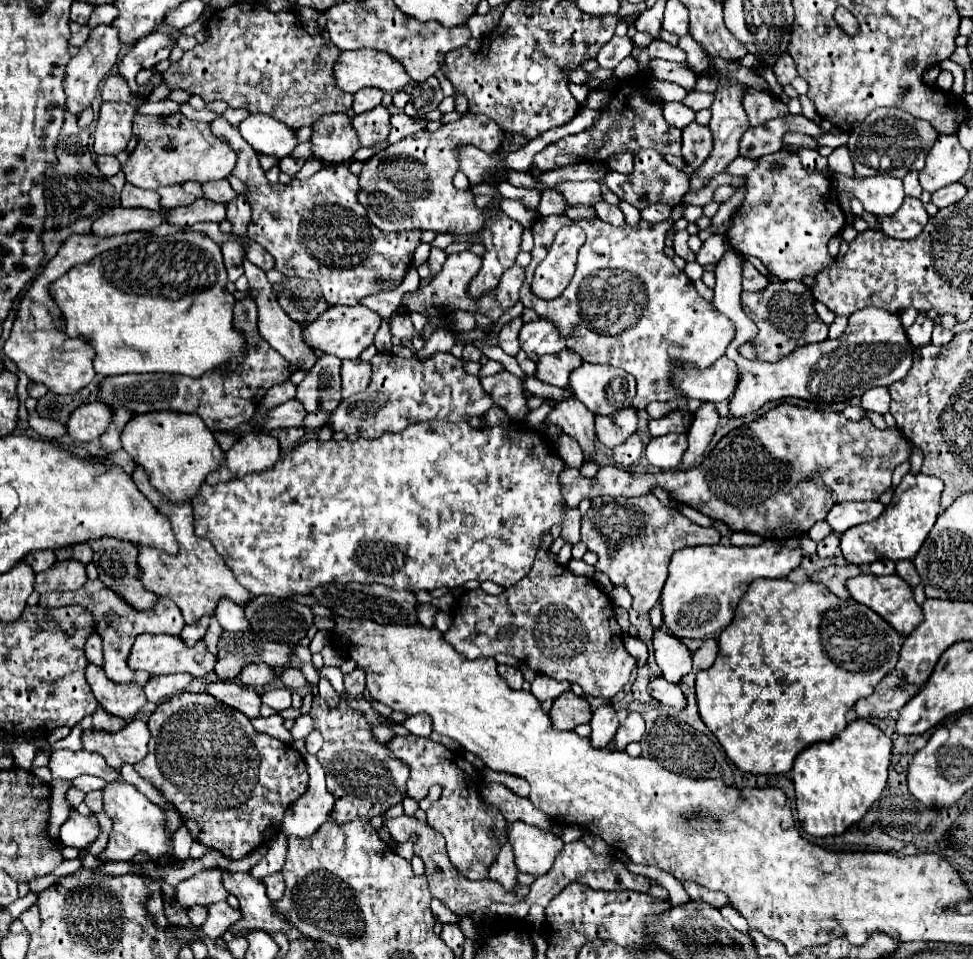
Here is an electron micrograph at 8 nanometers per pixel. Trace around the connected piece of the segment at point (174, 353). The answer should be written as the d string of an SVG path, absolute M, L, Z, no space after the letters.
M184 230L176 232L176 236L124 244L98 254L92 262L76 264L64 276L54 280L50 296L66 320L66 334L72 338L86 338L96 350L93 364L98 376L168 372L196 378L212 368L224 366L226 362L234 368L244 352L244 336L232 326L234 296L214 284L214 280L224 278L226 268L220 246L204 232Z

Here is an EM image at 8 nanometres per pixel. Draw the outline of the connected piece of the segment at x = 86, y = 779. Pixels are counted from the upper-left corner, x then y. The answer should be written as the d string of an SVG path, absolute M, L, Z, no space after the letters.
M80 776L80 778L74 778L72 784L74 784L74 788L82 790L84 794L92 792L92 790L104 790L104 786L106 786L106 782L96 776Z

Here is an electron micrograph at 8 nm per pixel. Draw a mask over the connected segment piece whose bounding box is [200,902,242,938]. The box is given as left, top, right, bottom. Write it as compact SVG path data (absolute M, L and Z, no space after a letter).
M218 902L208 906L208 920L204 926L200 926L200 930L204 934L208 934L210 938L218 938L225 931L236 924L240 920L240 910L234 910L228 906L228 902Z

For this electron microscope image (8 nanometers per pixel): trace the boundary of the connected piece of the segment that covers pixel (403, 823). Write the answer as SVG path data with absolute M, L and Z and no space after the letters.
M400 816L400 818L390 818L386 820L386 826L392 834L394 840L398 842L412 842L414 844L414 854L420 856L426 864L426 878L432 890L432 896L442 900L454 914L458 916L470 916L474 912L482 912L486 910L492 902L506 902L506 904L516 904L524 898L518 898L516 892L508 892L504 890L502 884L498 884L492 878L484 878L484 880L468 880L466 876L462 876L450 862L448 852L446 852L446 842L444 836L436 830L432 830L428 824L416 820L414 816Z

